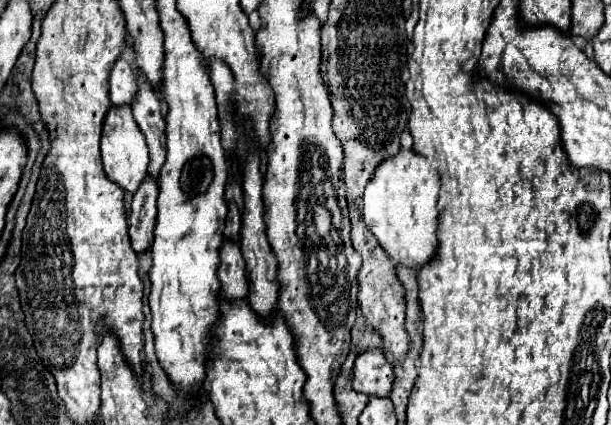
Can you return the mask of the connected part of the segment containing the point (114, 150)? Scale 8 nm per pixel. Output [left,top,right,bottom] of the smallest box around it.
[101,107,149,193]

